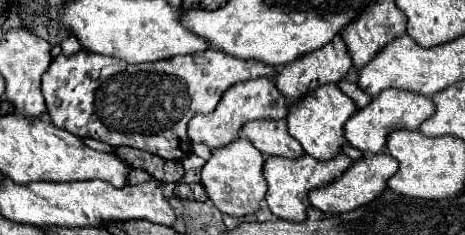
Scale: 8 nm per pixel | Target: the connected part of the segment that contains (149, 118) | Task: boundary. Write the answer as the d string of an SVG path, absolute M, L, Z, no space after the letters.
M81 49L71 57L59 55L51 63L41 79L41 91L55 127L71 131L77 137L103 141L111 147L127 145L163 159L181 161L191 153L187 123L193 115L213 113L221 95L231 85L257 77L271 77L273 73L275 69L269 65L243 61L217 49L139 65Z

